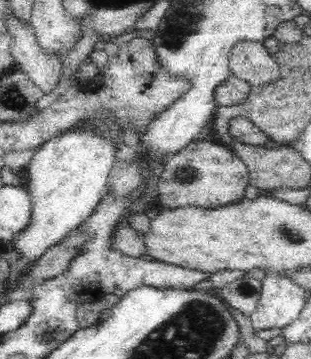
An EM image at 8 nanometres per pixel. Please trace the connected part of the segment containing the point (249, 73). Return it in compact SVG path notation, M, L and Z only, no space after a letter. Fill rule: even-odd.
M238 40L230 46L229 65L236 76L247 80L252 87L276 80L279 64L275 55L260 40Z

